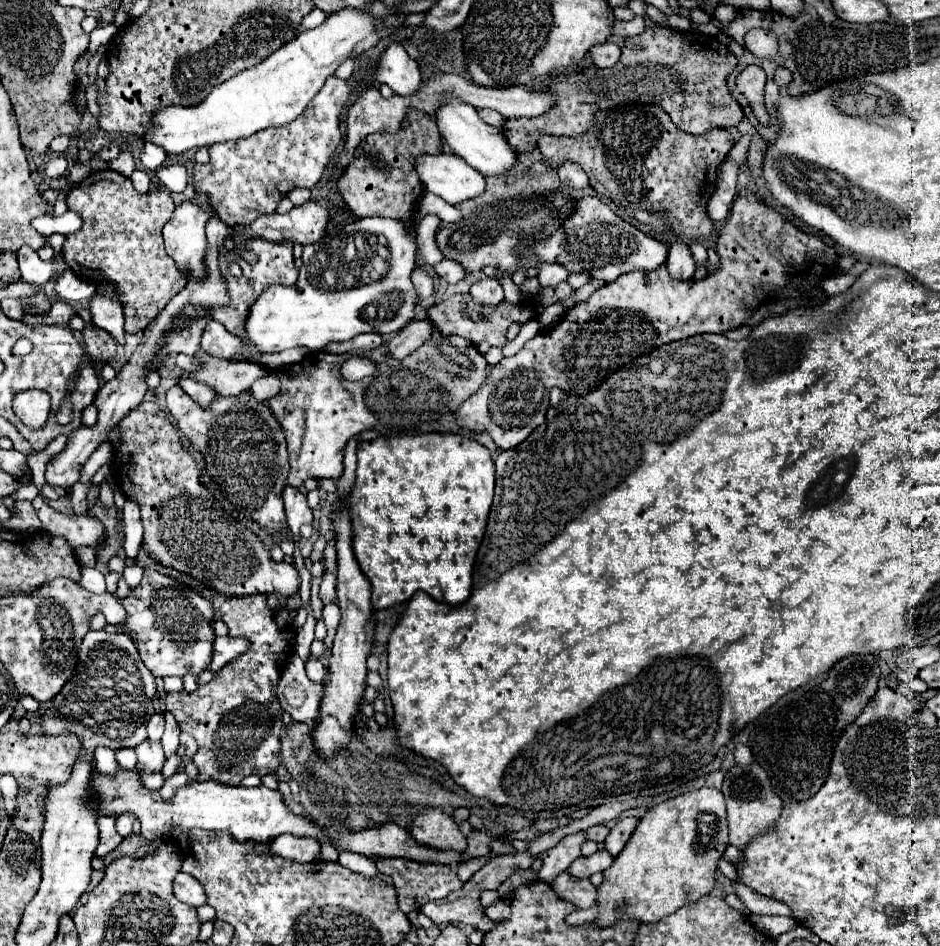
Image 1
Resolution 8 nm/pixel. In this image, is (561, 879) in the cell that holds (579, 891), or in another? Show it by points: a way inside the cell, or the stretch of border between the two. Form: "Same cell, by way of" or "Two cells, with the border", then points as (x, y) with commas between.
Same cell, by way of (571, 884)

